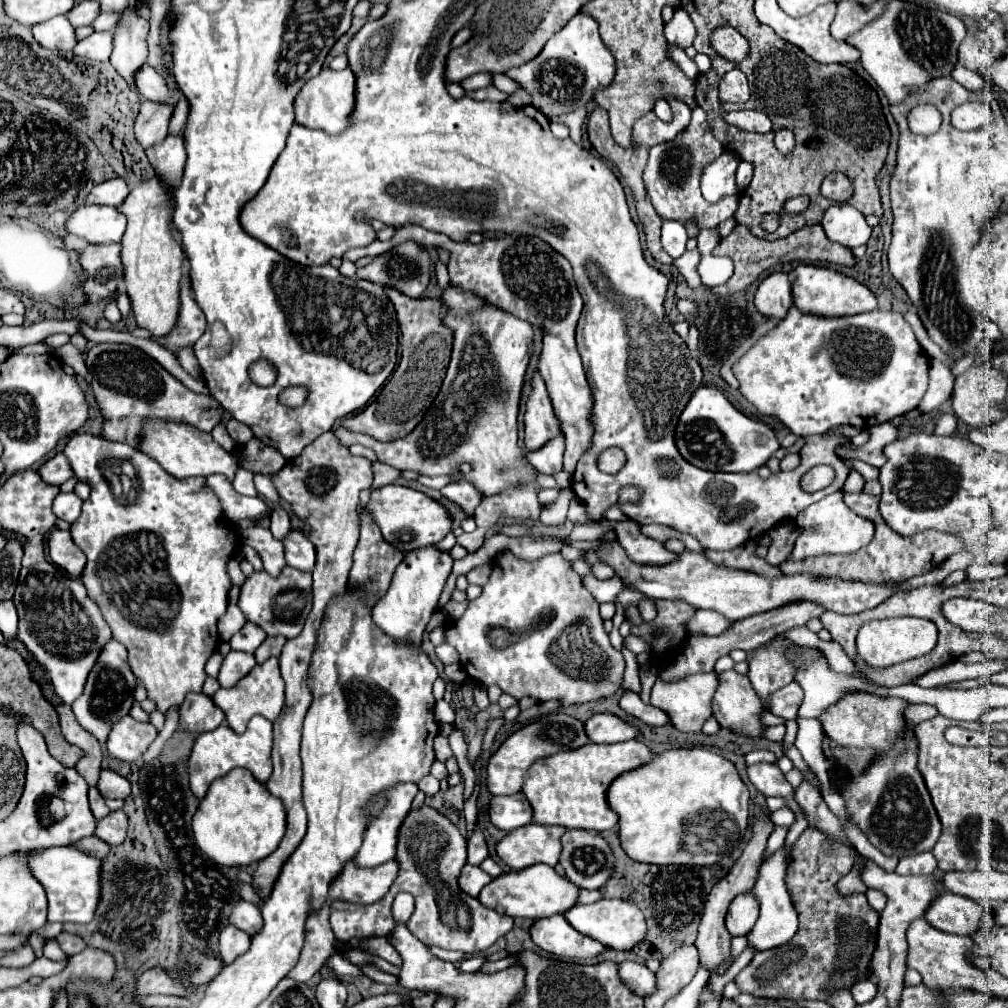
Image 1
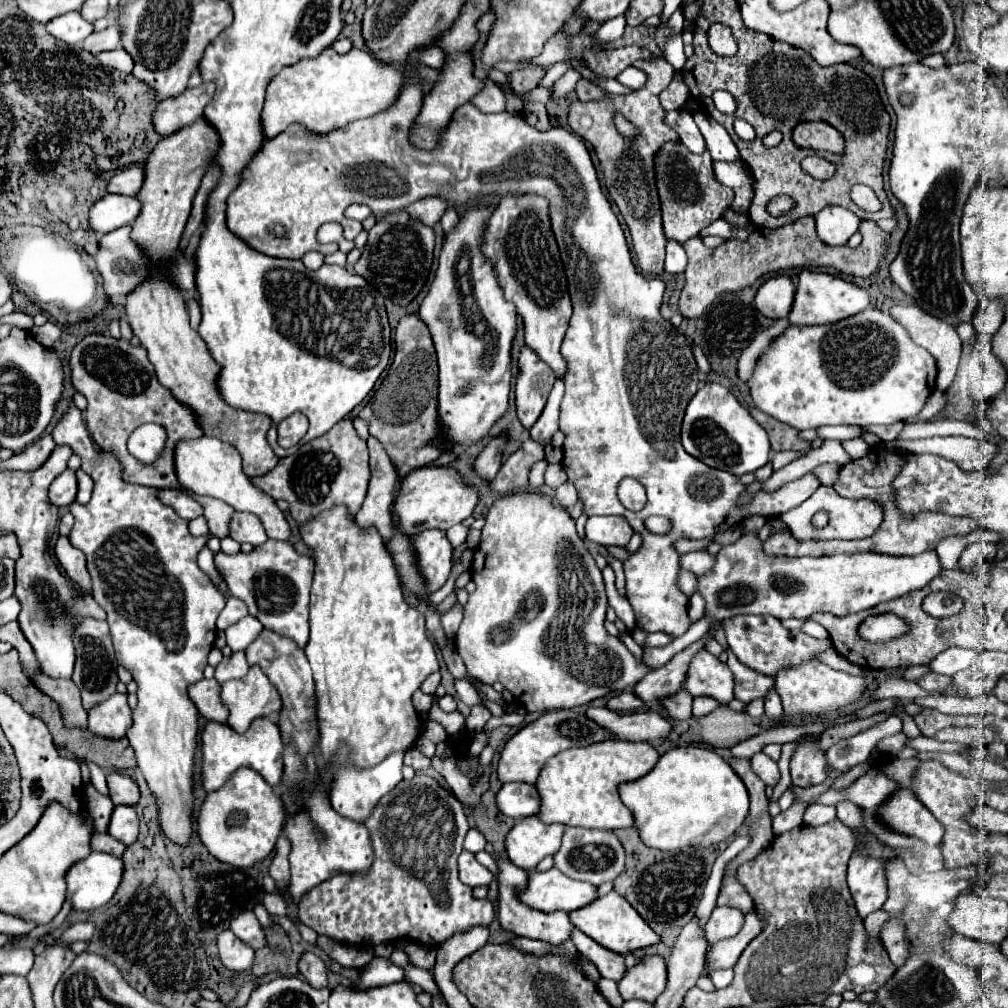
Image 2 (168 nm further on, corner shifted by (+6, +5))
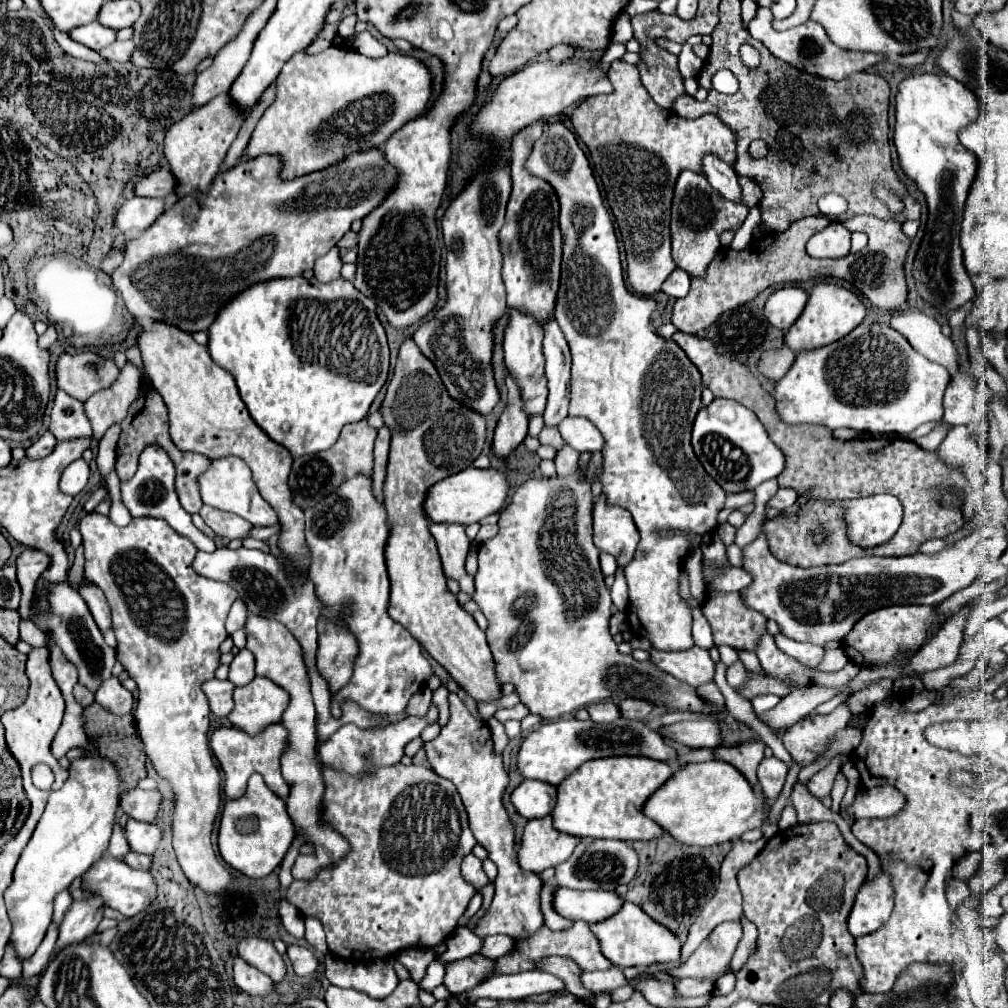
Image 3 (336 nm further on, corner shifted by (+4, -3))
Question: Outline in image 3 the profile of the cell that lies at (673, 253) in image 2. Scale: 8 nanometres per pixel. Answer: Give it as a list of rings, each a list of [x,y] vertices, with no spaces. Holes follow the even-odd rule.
[[[674,269],[662,285],[662,293],[666,293],[674,301],[680,297],[686,297],[688,291],[690,291],[690,275],[682,269]]]

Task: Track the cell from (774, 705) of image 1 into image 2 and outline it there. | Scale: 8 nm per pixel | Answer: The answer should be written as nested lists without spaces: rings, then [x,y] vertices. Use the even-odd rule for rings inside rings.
[[[728,651],[728,667],[734,673],[736,679],[736,687],[734,687],[734,695],[744,701],[750,703],[754,699],[766,699],[768,691],[772,691],[774,685],[774,677],[768,675],[760,675],[748,667],[744,667],[734,655],[732,651]]]

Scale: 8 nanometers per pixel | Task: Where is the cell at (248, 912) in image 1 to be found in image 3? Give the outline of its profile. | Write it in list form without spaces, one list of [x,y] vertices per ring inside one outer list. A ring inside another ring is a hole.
[[[260,937],[242,939],[238,943],[238,955],[246,963],[256,967],[258,971],[266,973],[274,983],[280,983],[286,977],[284,959],[278,955],[272,941],[266,941],[266,939],[260,939]]]

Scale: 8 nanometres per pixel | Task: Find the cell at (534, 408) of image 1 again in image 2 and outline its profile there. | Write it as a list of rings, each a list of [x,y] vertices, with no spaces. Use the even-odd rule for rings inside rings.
[[[524,347],[518,357],[518,377],[516,377],[516,411],[524,429],[530,429],[548,401],[548,391],[556,381],[554,371],[538,359],[538,355]]]

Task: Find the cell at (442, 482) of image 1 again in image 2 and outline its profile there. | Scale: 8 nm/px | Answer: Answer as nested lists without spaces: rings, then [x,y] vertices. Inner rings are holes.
[[[556,379],[554,387],[550,391],[546,409],[544,409],[544,413],[540,415],[540,419],[536,421],[536,425],[530,431],[530,439],[540,443],[542,447],[546,447],[552,441],[554,433],[558,431],[558,415],[560,415],[562,395],[564,395],[564,383],[560,379]]]

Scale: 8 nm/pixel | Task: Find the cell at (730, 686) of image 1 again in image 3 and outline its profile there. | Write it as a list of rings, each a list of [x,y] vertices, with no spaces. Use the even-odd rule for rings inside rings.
[[[636,635],[630,639],[630,645],[632,649],[648,651],[650,661],[656,667],[660,667],[662,671],[674,675],[676,679],[692,687],[700,687],[714,679],[714,661],[710,659],[708,651],[702,647],[694,645],[686,651],[658,651],[656,647],[652,647],[648,639],[642,639]]]

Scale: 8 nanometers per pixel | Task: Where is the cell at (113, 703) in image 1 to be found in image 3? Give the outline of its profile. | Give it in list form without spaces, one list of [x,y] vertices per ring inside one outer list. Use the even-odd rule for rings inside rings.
[[[66,581],[50,585],[46,591],[46,601],[48,601],[48,611],[36,611],[36,615],[32,615],[34,625],[38,629],[46,631],[56,641],[56,645],[64,651],[64,655],[78,667],[80,683],[86,685],[90,691],[96,691],[100,687],[102,679],[112,677],[116,651],[104,643],[104,637],[88,609],[86,601]]]

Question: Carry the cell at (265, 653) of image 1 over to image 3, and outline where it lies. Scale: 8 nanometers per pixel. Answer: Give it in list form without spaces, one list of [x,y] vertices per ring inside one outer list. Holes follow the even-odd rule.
[[[248,615],[246,619],[246,635],[248,643],[246,649],[254,653],[256,657],[256,675],[268,677],[274,683],[278,683],[282,689],[290,693],[290,707],[284,711],[282,725],[288,729],[288,751],[282,755],[282,775],[290,783],[290,799],[286,799],[288,813],[294,819],[296,831],[306,831],[310,835],[310,841],[316,847],[316,855],[298,855],[294,865],[292,865],[292,877],[294,879],[312,879],[326,863],[342,859],[348,851],[350,845],[342,835],[332,831],[332,827],[322,825],[320,821],[320,799],[324,795],[324,781],[320,775],[320,761],[318,751],[316,751],[316,711],[312,703],[312,693],[310,693],[310,681],[302,657],[302,647],[282,627],[282,623],[274,623],[274,619],[262,619],[260,615]],[[320,821],[320,823],[318,823]]]

